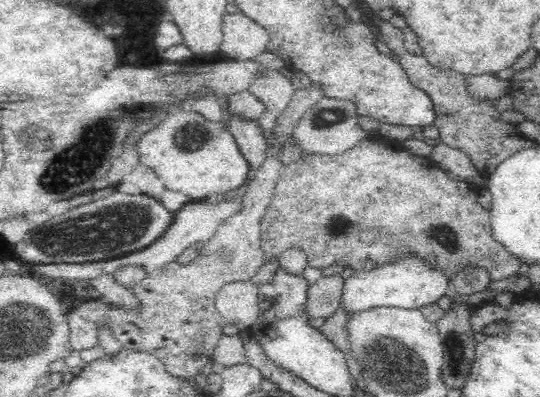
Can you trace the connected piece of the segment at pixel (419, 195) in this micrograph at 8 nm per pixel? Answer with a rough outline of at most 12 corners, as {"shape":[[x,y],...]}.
{"shape":[[398,141],[281,172],[264,260],[371,269],[400,246],[514,275],[480,191]]}

